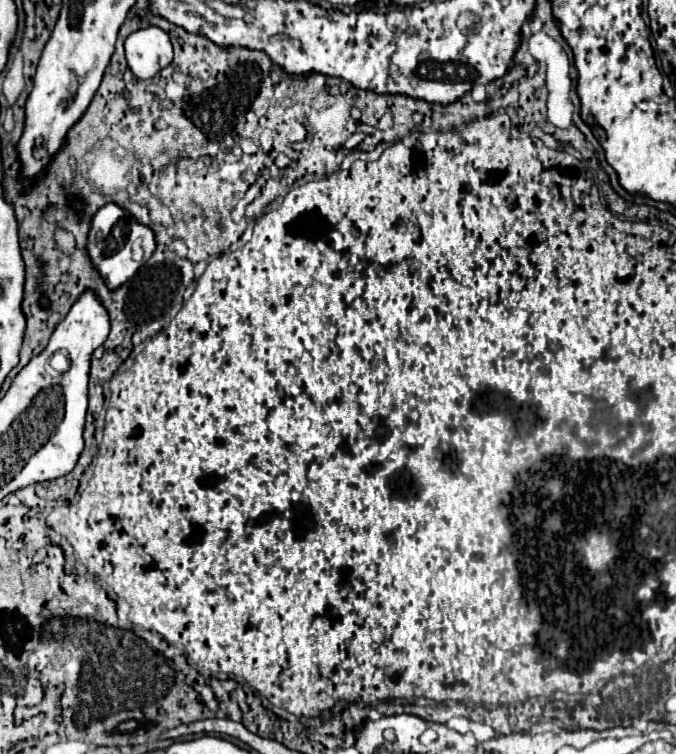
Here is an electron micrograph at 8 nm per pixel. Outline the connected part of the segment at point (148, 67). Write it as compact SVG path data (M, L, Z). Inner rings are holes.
M154 25L130 33L124 47L128 67L140 79L154 77L172 61L170 37L166 31Z

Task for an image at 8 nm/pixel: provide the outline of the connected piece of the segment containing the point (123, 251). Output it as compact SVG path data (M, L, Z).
M106 203L92 217L86 249L92 265L108 281L108 287L116 289L126 283L150 259L156 249L156 237L148 225L136 221L136 217L132 217L124 207L120 207L118 203Z

